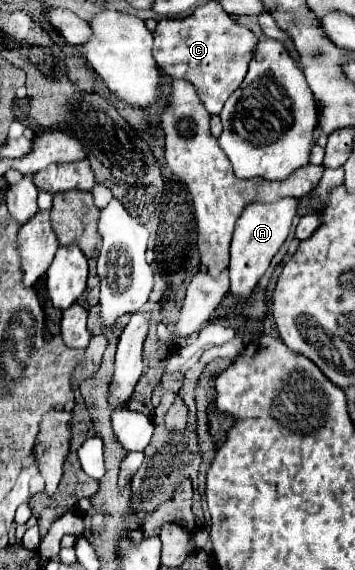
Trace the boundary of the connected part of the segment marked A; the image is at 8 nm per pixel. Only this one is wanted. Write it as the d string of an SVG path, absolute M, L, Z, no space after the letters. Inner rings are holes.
M287 197L279 199L275 203L251 203L243 213L239 215L239 223L235 225L233 241L231 241L231 265L229 265L229 275L231 275L231 293L235 297L247 299L255 285L259 283L261 275L269 267L273 255L279 251L283 241L289 235L291 229L291 219L297 213L297 199Z

